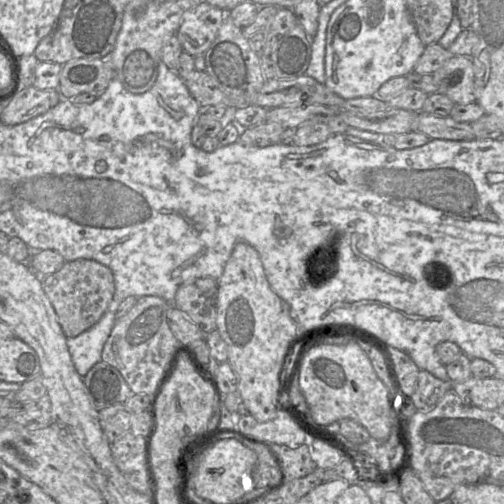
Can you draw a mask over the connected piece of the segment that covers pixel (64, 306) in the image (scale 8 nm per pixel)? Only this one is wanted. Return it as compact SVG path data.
M93 259L67 261L58 271L41 278L44 292L67 338L81 334L98 322L107 310L115 291L110 268Z

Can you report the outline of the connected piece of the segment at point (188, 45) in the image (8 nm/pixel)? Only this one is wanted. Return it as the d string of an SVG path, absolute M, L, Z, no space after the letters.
M201 3L186 11L176 34L183 50L192 56L204 54L215 40L224 20L224 11Z

